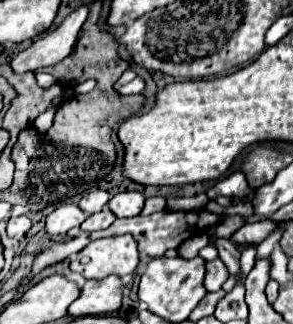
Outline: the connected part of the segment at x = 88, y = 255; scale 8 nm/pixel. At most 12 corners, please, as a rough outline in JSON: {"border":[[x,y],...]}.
{"border":[[131,235],[97,239],[71,255],[87,279],[133,273]]}

